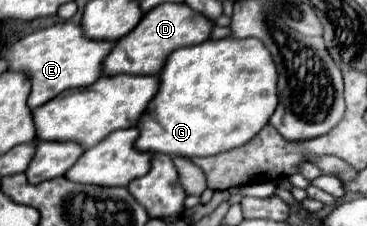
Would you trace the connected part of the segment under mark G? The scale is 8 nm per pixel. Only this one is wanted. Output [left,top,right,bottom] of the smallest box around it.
[137,38,279,156]

